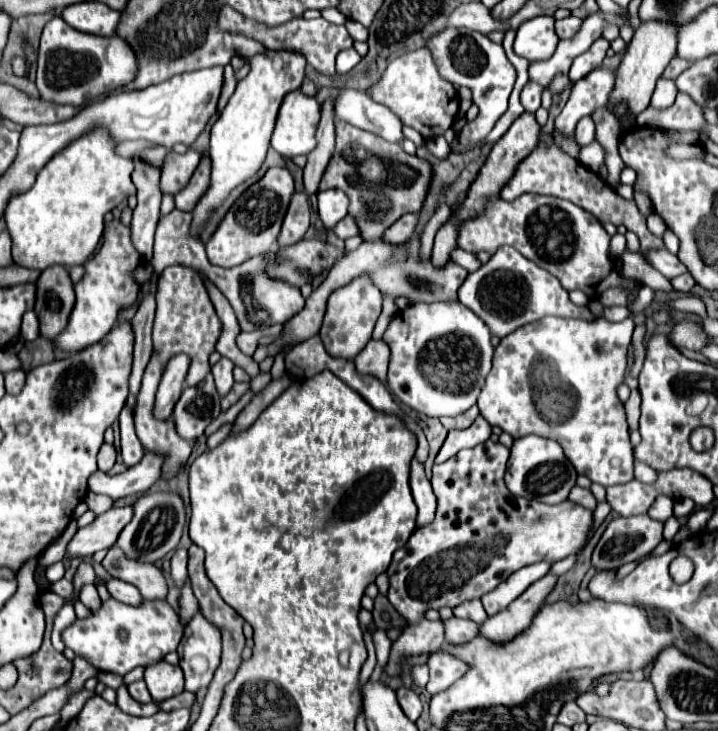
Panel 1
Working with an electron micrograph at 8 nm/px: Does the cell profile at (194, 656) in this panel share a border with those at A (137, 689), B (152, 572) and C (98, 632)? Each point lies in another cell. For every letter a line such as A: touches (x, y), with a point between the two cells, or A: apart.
A: apart
B: apart
C: touches (181, 638)

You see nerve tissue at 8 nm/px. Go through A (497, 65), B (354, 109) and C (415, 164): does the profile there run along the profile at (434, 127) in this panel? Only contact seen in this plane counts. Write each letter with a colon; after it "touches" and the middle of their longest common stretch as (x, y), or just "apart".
A: touches (437, 67)
B: touches (386, 107)
C: apart

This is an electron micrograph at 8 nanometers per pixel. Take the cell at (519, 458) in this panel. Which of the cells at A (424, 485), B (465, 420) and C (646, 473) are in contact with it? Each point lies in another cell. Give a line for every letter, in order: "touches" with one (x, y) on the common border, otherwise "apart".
A: apart
B: apart
C: apart

